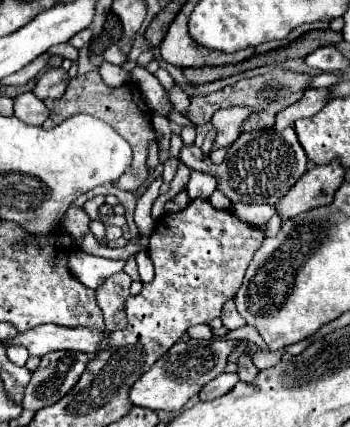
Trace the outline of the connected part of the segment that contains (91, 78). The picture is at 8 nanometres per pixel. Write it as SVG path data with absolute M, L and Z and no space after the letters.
M97 71L85 73L81 77L71 79L67 91L63 93L61 99L55 101L45 101L45 105L49 107L49 119L43 123L43 127L55 127L61 121L69 119L71 115L77 113L87 113L93 115L105 123L109 123L111 127L117 129L117 133L129 141L129 145L133 147L133 161L131 161L131 169L127 169L127 173L123 173L123 177L119 177L113 187L123 189L123 191L135 191L149 175L147 169L147 153L149 153L149 145L155 141L155 133L151 133L151 109L147 107L141 89L137 87L137 83L129 81L121 87L109 87L103 83L101 75Z

